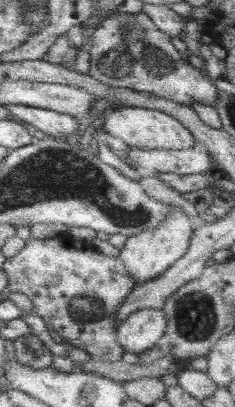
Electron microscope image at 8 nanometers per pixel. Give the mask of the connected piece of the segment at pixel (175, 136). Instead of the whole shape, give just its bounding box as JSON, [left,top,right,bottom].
[106,107,200,149]

